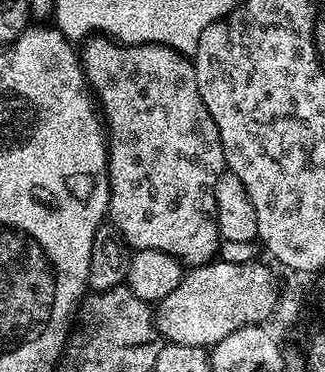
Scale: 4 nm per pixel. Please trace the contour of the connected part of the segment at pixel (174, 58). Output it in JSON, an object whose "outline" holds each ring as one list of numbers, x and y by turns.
{"outline":[[92,37,83,44,83,47,79,56,81,63,84,64,84,76,88,79,89,88,99,106,108,137,110,197,108,198,107,218,120,230,129,248,138,251,158,249,162,253,170,253,189,268,201,267,203,263,213,262,217,258,222,242,219,227,216,224,215,185,218,184,218,179,226,168,222,153,222,141,218,137,218,125,214,125,214,117,210,117,206,105,202,105,202,93,198,93,195,62,182,52,157,43,126,44,117,43,115,39,107,37]]}

